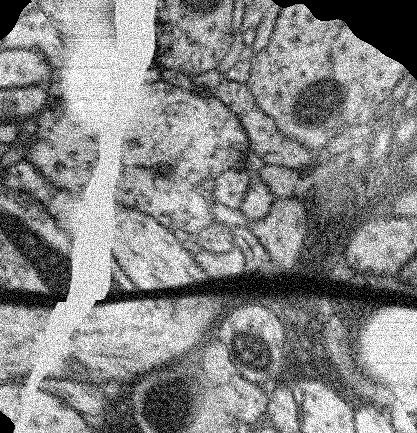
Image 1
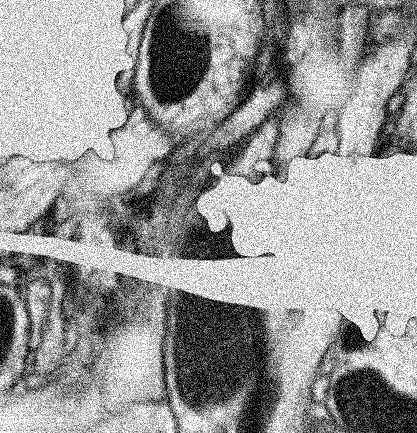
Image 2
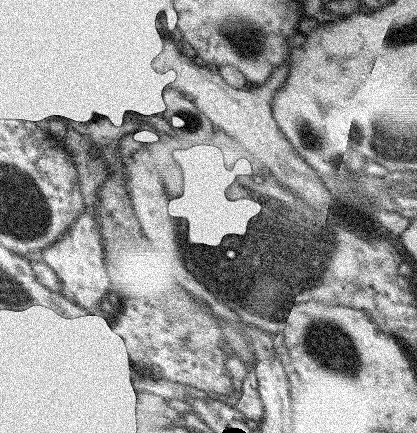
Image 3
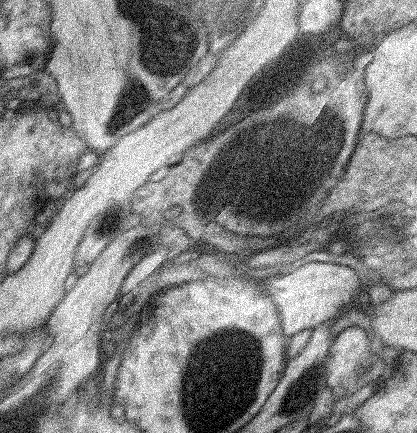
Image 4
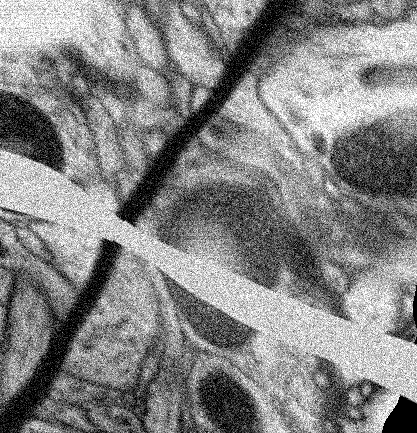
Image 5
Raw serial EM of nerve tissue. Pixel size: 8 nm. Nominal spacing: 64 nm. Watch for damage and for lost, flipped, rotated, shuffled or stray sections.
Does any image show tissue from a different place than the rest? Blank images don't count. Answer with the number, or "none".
1

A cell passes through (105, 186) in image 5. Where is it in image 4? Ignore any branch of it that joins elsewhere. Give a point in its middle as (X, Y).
(319, 291)

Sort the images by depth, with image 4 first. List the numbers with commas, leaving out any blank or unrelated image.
4, 2, 3, 5

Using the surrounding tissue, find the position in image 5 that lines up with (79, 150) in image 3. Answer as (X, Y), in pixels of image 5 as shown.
(100, 122)

